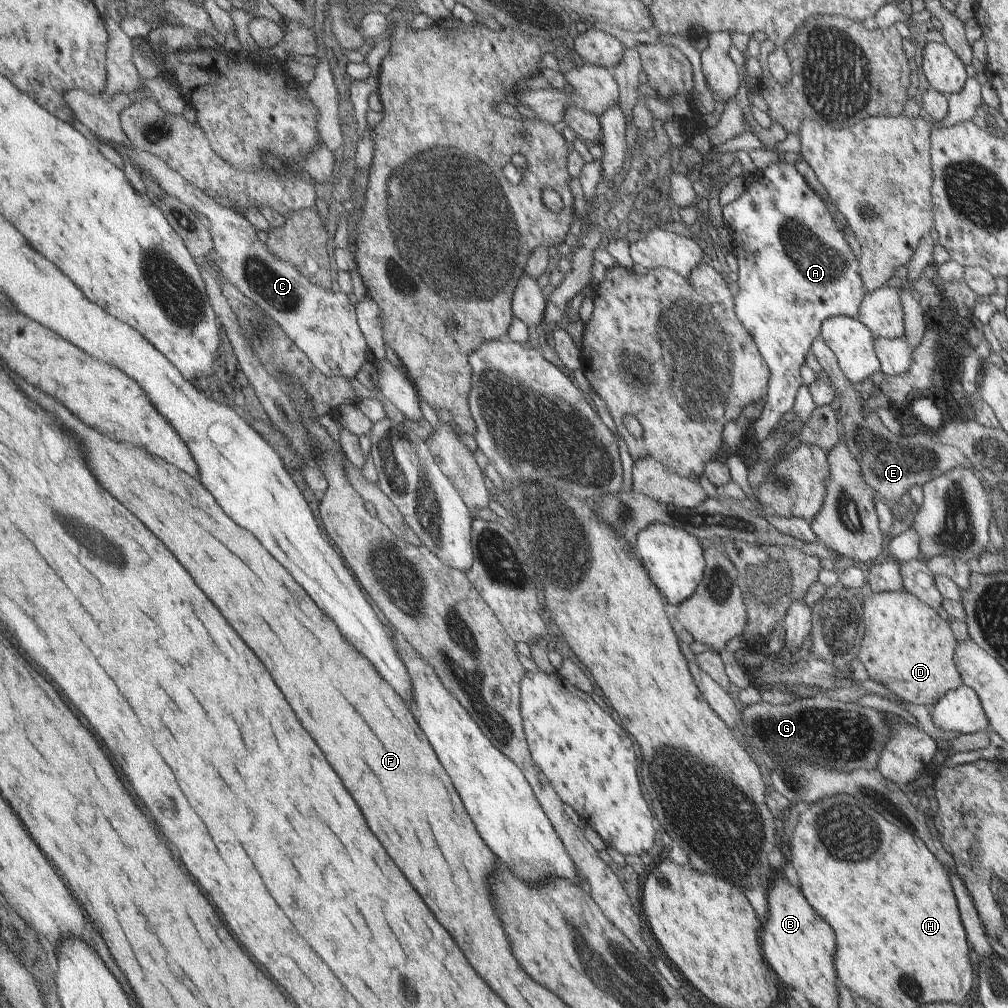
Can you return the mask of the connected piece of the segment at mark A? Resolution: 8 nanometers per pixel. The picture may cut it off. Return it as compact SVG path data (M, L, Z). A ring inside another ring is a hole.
M773 154L751 159L751 162L757 171L744 178L743 192L722 207L722 215L731 237L730 262L733 266L732 276L738 286L737 296L734 297L736 302L733 302L736 318L755 340L771 372L768 398L765 398L759 418L749 425L745 436L748 442L757 446L767 438L769 430L777 426L783 413L792 410L796 394L802 386L799 368L804 364L805 354L812 343L820 337L823 323L837 316L857 317L865 293L853 252L845 244L841 232L835 228L823 201L811 192L807 182L793 168L794 165L778 160Z

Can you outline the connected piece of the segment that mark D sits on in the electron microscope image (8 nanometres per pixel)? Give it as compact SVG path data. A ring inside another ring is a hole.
M904 589L894 592L870 592L869 597L860 601L864 626L857 660L864 667L870 680L885 686L901 701L915 706L923 705L925 708L931 707L944 698L946 693L962 685L957 678L957 672L960 670L956 666L955 638L949 626L927 604L923 604L911 592Z

